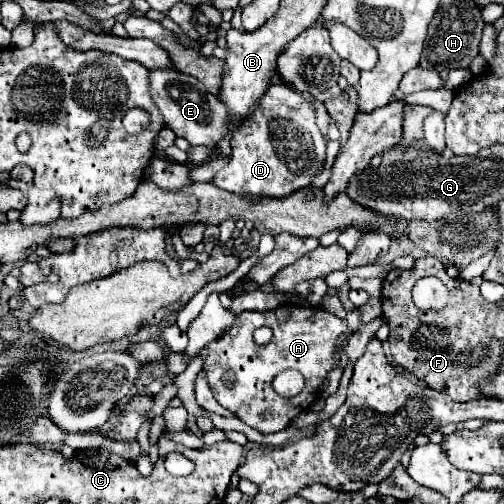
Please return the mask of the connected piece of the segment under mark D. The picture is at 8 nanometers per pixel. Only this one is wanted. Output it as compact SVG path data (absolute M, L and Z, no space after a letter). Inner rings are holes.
M271 84L249 122L231 138L231 162L217 172L213 184L249 200L285 198L307 188L325 166L327 140L315 124L315 108L295 90Z

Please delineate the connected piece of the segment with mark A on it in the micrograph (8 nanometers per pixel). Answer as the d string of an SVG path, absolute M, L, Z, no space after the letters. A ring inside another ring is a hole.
M283 304L275 310L247 310L237 314L233 326L217 340L207 344L207 356L203 358L203 372L207 374L209 388L215 400L235 412L239 420L255 428L261 434L275 434L289 426L289 422L311 408L321 394L321 386L327 378L327 372L335 368L333 350L341 334L347 332L347 322L335 314L315 308L315 306L297 306ZM261 326L273 330L271 342L259 346L253 340L253 332ZM283 370L299 370L305 376L305 388L293 398L279 396L271 382Z

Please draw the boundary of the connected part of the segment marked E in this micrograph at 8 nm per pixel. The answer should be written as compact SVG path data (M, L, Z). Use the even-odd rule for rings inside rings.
M175 68L149 70L151 98L159 108L165 126L169 126L177 136L183 136L193 146L215 146L225 136L225 106L217 102L217 96L205 90L201 82L193 76L185 76Z

